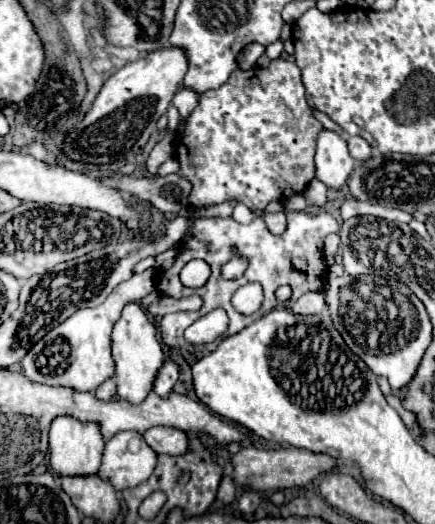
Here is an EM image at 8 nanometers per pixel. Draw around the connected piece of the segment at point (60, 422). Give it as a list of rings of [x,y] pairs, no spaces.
[[[57,416],[49,428],[49,450],[51,450],[51,468],[57,476],[83,476],[95,474],[101,464],[101,454],[105,448],[103,434],[97,422],[81,422],[73,416]]]

